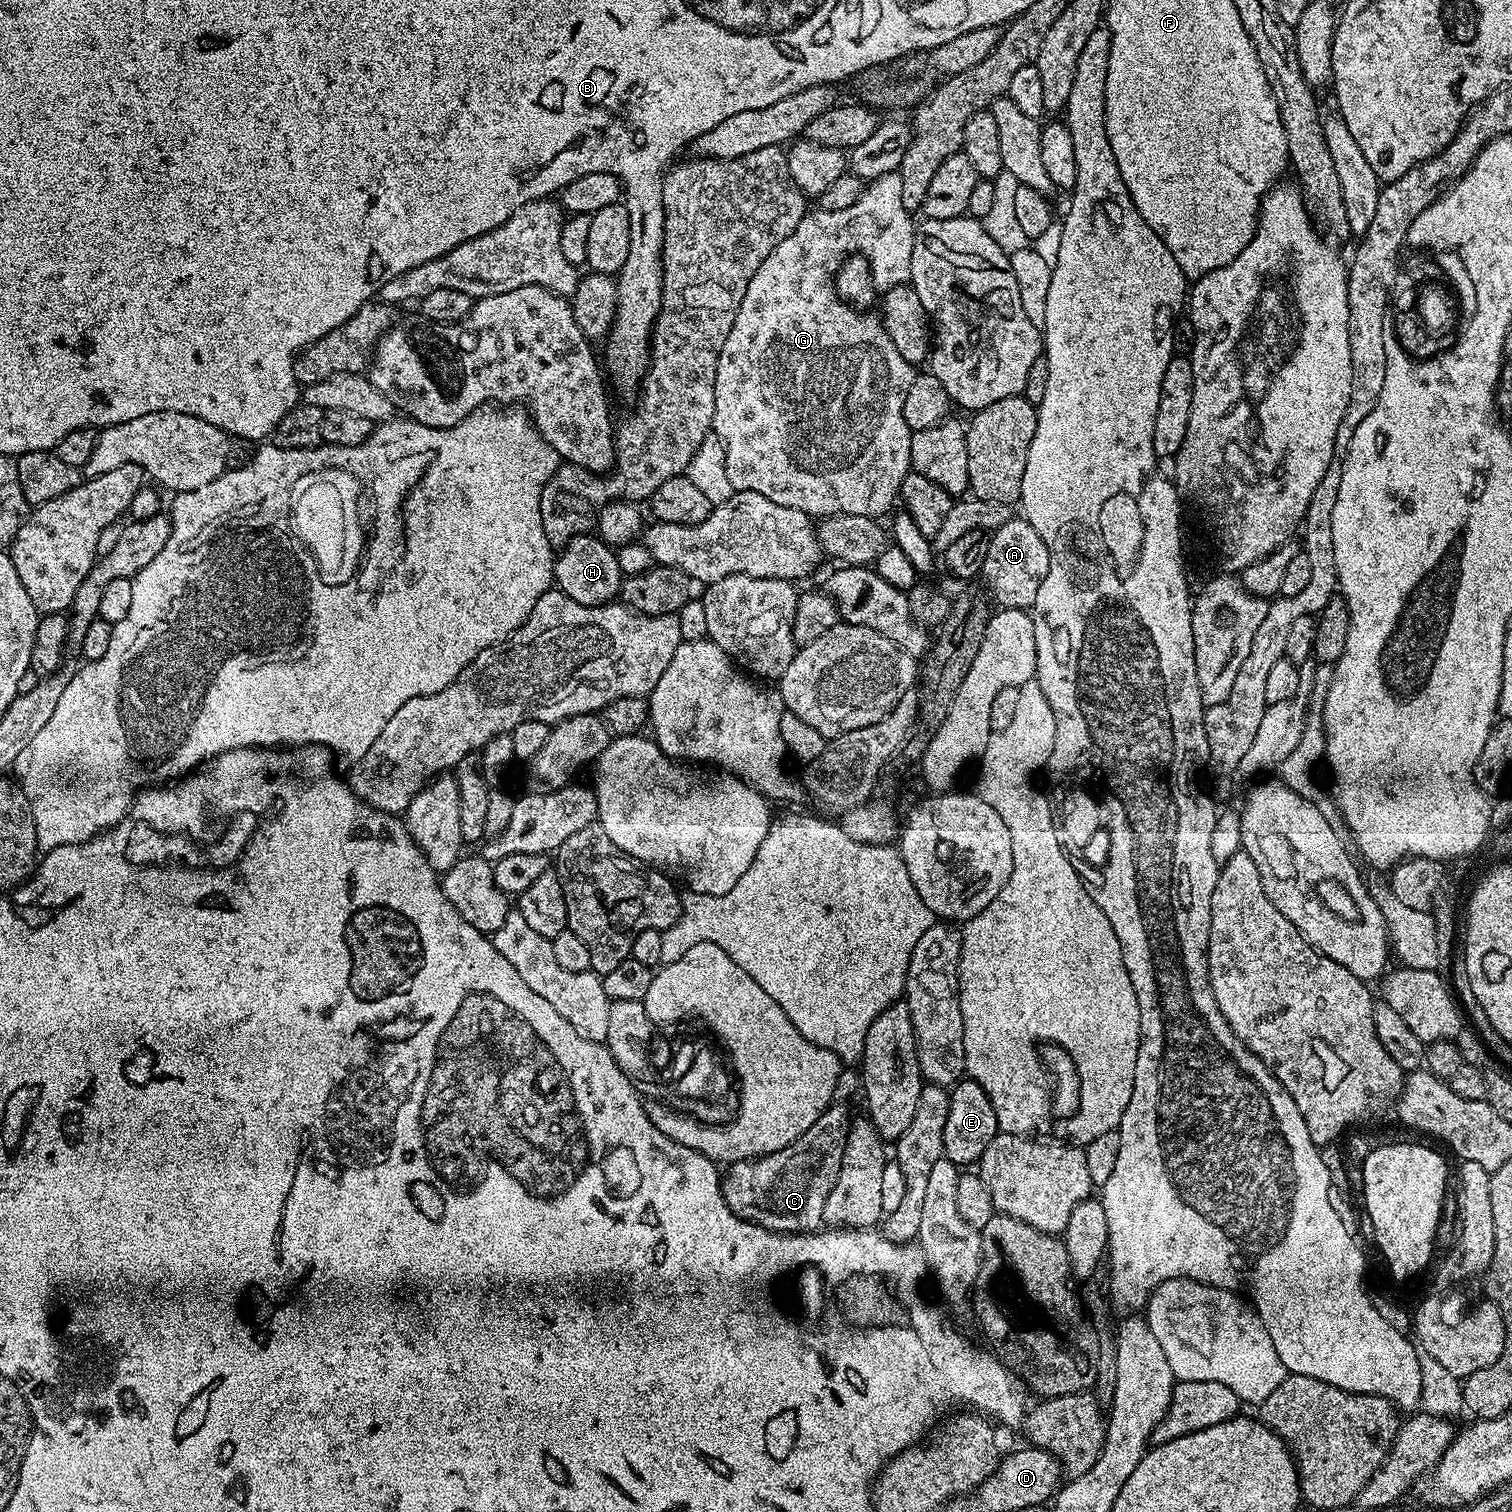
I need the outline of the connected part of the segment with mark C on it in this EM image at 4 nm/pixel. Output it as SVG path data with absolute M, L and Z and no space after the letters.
M839 1102L833 1103L790 1146L782 1146L782 1150L774 1150L765 1156L757 1156L754 1160L733 1160L723 1169L720 1190L726 1198L726 1206L738 1214L738 1218L749 1220L751 1224L762 1226L771 1232L815 1232L824 1224L826 1198L830 1198L830 1190L834 1190L834 1182L838 1182L838 1170L842 1170L842 1154L848 1137L850 1115Z

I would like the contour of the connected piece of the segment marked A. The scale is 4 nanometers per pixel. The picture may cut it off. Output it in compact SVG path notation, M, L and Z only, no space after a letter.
M1007 520L989 535L986 562L982 566L980 576L997 609L1031 609L1034 598L1038 598L1038 586L1042 586L1042 578L1046 578L1049 570L1050 550L1046 550L1046 542L1042 542L1038 530L1034 530L1028 520Z

